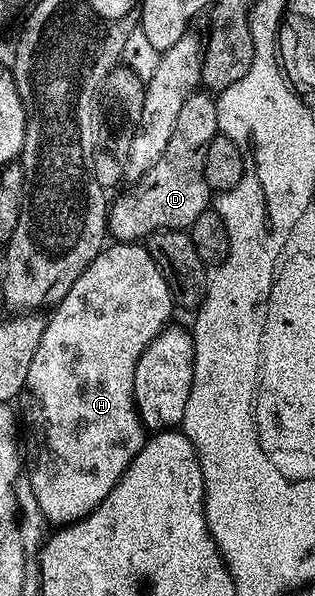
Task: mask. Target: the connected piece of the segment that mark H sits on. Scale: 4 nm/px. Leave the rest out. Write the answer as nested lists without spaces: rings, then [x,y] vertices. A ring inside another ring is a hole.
[[[112,243],[100,250],[100,254],[74,279],[74,287],[66,291],[66,295],[51,310],[47,318],[42,339],[38,343],[38,351],[34,351],[34,359],[30,359],[30,371],[26,371],[26,398],[28,397],[28,430],[23,430],[22,441],[28,444],[26,449],[26,474],[33,484],[34,494],[38,498],[38,507],[42,507],[44,518],[53,526],[63,527],[72,524],[74,521],[81,521],[86,515],[94,512],[110,495],[110,491],[122,479],[126,467],[138,455],[138,451],[144,446],[146,430],[140,417],[136,413],[136,400],[134,399],[134,371],[138,367],[138,359],[142,359],[142,351],[150,347],[154,338],[159,336],[164,329],[169,328],[174,306],[170,287],[166,279],[162,279],[162,271],[158,271],[158,263],[148,253],[147,248],[140,243]]]

